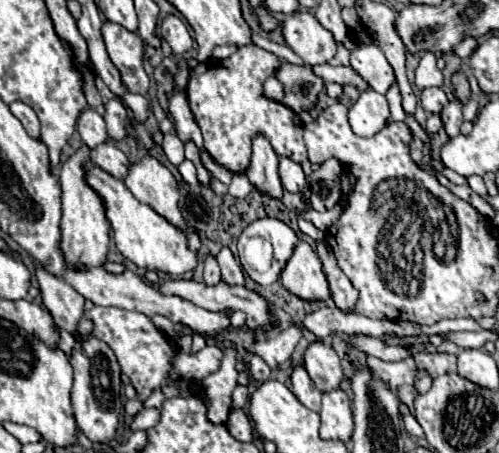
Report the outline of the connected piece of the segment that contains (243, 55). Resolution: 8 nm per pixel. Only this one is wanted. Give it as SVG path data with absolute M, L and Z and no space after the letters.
M240 47L228 59L216 63L216 69L212 69L214 65L196 65L190 71L186 99L198 127L202 129L204 147L216 163L220 163L232 173L244 173L248 169L252 155L252 139L256 135L264 135L278 155L290 157L292 161L300 163L306 175L312 173L306 155L306 145L302 139L300 115L296 115L292 109L286 109L286 105L264 97L262 93L264 81L276 73L280 63L282 59L266 49Z

